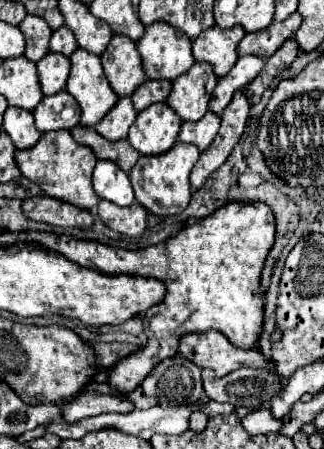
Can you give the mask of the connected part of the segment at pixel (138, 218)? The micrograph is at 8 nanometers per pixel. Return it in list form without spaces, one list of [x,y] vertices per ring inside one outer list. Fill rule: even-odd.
[[[101,201],[99,217],[111,231],[137,237],[145,229],[147,211],[143,207],[139,207],[139,203],[133,203],[131,207],[119,207],[119,205],[115,207],[115,203]]]

